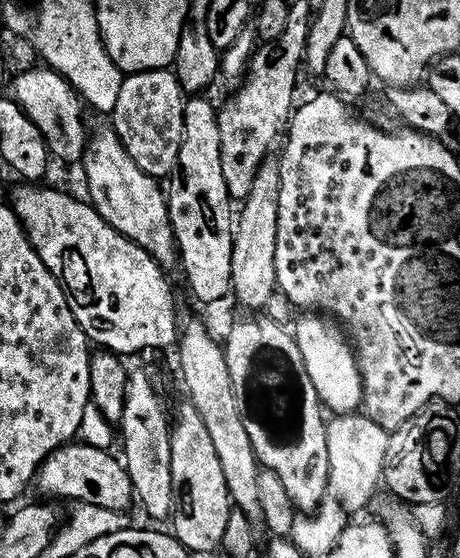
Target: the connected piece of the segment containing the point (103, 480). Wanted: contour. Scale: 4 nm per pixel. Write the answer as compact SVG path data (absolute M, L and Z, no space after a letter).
M80 442L64 445L54 455L45 460L38 473L38 486L39 484L48 494L68 498L72 500L71 502L98 506L99 509L121 514L127 513L126 510L136 500L133 480L129 476L127 467L117 457L115 459L112 455L92 446L82 446Z

